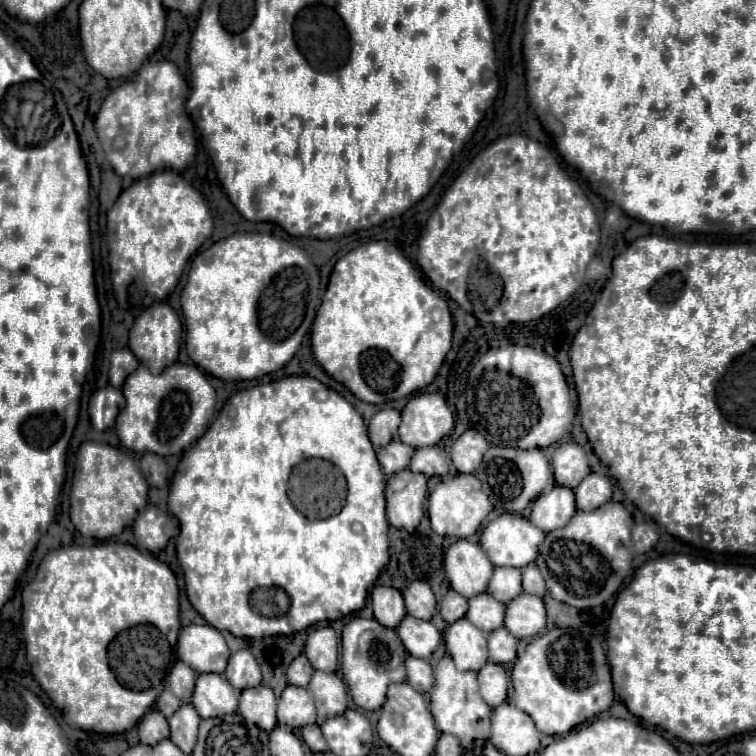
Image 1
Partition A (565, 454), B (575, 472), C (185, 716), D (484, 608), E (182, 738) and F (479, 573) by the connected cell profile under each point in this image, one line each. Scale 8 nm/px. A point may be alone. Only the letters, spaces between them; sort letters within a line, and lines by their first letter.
A B
C E
D
F

